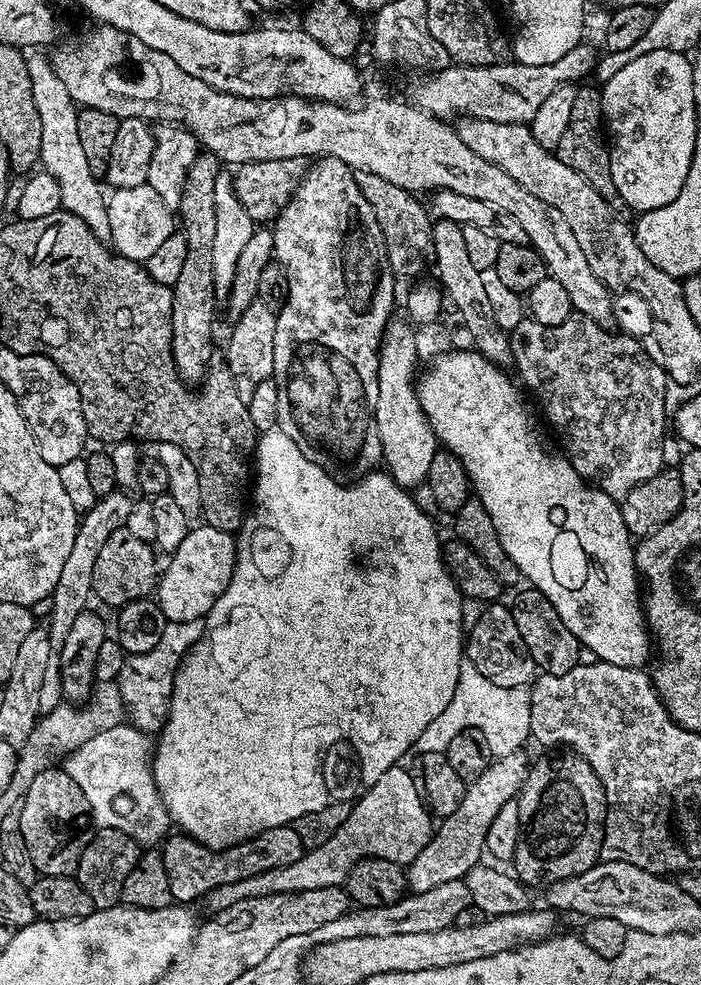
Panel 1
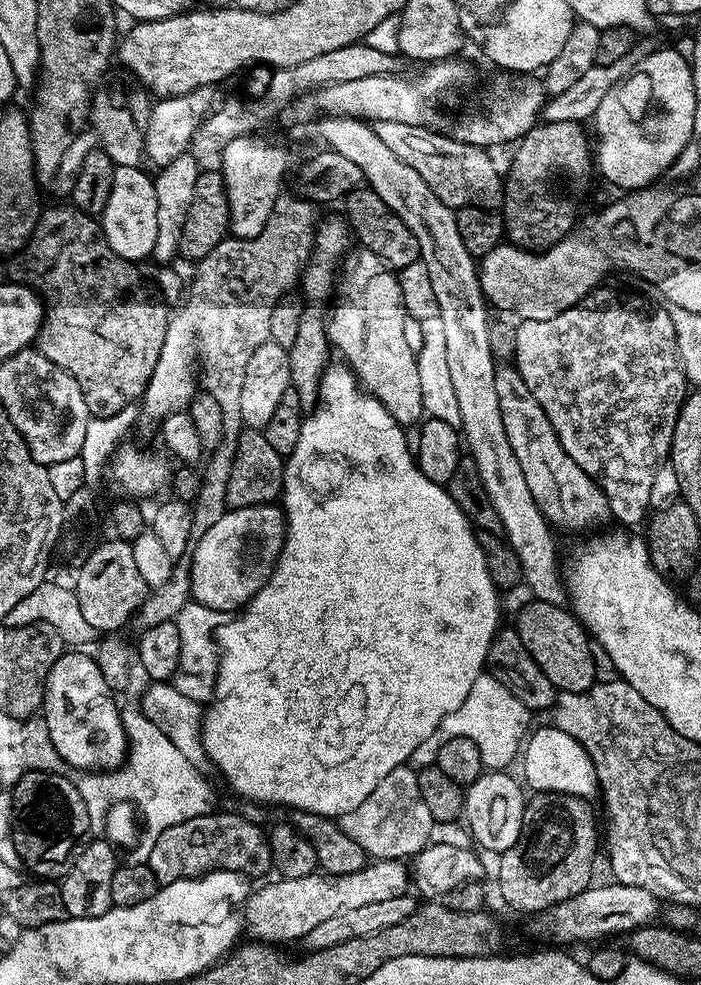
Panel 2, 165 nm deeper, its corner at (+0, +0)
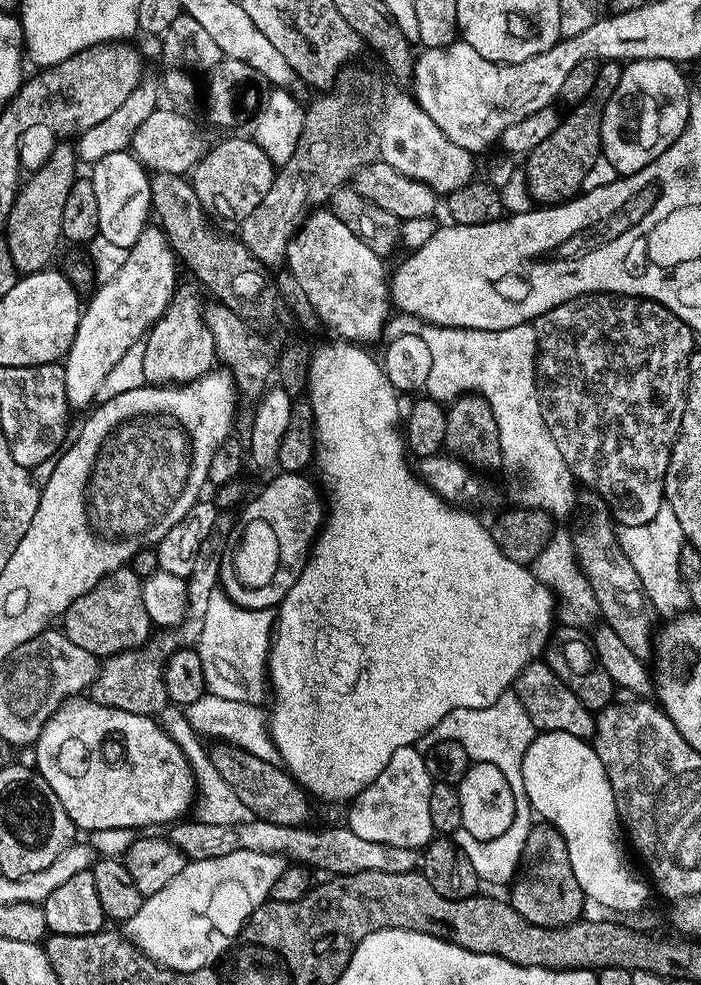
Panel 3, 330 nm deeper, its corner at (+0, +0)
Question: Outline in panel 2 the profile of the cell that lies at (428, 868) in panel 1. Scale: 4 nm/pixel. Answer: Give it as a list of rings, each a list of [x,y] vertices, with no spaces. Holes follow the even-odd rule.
[[[377,859],[354,874],[313,874],[306,878],[276,878],[273,881],[257,892],[255,889],[242,908],[246,932],[260,942],[296,940],[299,936],[300,939],[307,938],[318,922],[326,922],[326,918],[334,918],[342,914],[342,910],[358,910],[361,906],[370,906],[370,902],[386,902],[395,896],[403,896],[410,888],[410,872],[397,860]]]

